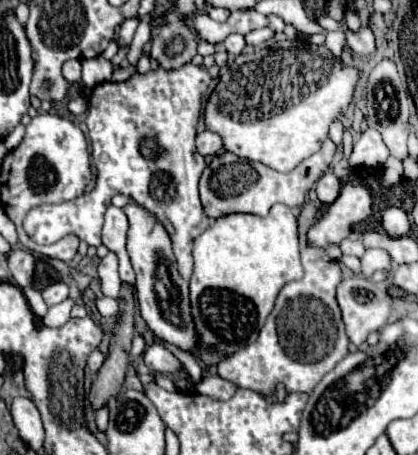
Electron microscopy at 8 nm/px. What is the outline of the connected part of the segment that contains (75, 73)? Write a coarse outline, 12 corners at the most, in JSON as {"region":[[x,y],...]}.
{"region":[[79,59],[66,61],[62,75],[78,83],[81,80],[82,66]]}

